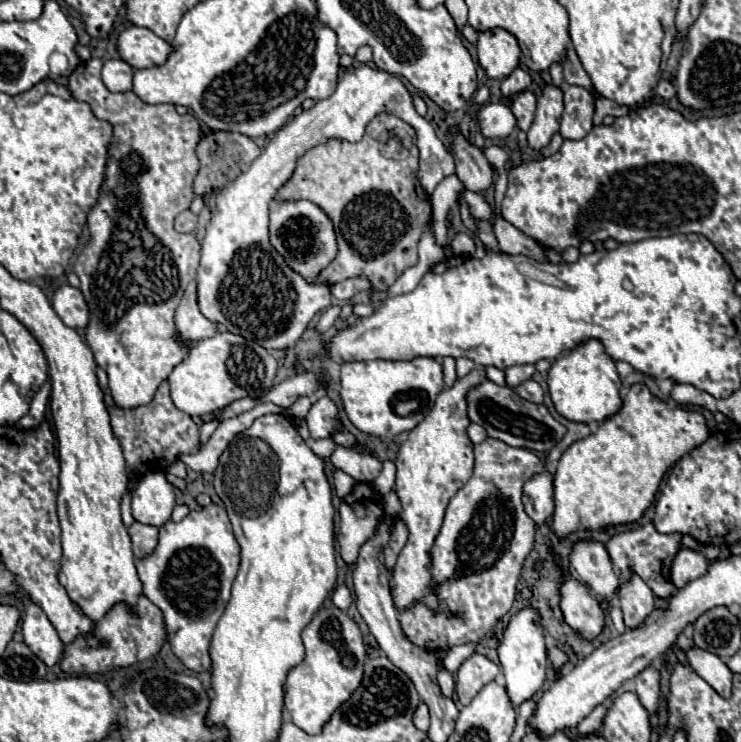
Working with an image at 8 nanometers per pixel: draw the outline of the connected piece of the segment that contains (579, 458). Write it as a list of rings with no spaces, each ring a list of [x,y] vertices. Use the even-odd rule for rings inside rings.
[[[633,385],[623,395],[621,409],[607,417],[597,433],[575,441],[559,459],[553,475],[555,511],[551,531],[565,539],[577,531],[599,531],[641,519],[653,503],[659,481],[671,465],[709,437],[703,415],[683,407],[669,409],[645,385]]]

